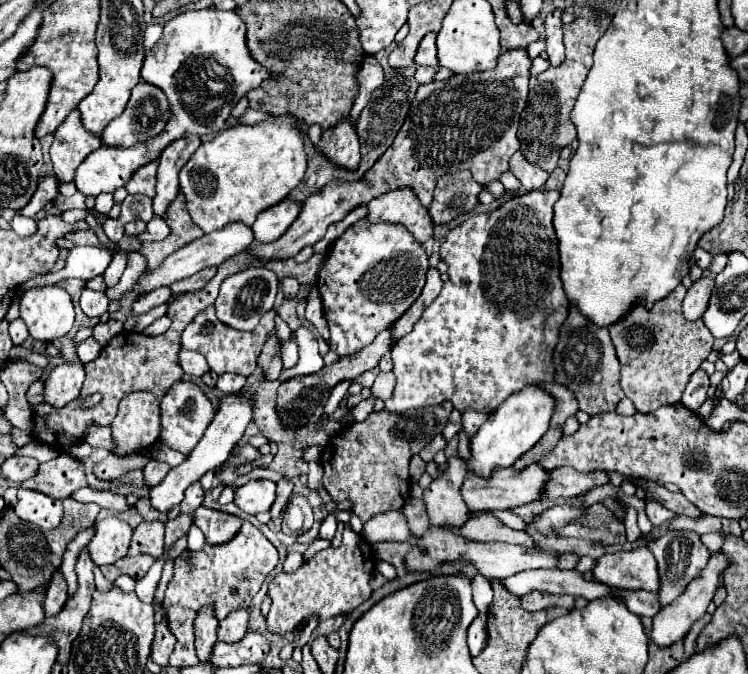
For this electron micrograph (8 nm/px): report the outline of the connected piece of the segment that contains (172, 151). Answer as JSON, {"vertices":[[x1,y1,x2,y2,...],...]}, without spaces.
{"vertices":[[193,135,191,139,175,139,163,149,157,169,157,195,153,197,153,211,157,215,163,217,167,205,175,199,175,193,179,191,179,171,197,151,199,143,201,139]]}

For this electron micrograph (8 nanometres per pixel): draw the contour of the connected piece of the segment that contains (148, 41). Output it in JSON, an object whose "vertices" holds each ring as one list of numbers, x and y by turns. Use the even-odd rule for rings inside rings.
{"vertices":[[153,24,147,26,143,40,145,54,151,51,151,49,161,38,162,34,163,27,161,25]]}

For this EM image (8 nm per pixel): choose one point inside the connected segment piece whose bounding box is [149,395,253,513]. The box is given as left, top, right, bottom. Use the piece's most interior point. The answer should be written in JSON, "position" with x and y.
{"position":[234,413]}

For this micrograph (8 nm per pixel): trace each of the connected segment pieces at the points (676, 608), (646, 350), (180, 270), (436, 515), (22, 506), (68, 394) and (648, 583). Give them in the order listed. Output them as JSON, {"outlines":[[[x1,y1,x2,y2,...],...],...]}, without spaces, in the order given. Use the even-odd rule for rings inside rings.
{"outlines":[[[715,553,711,555,711,561,707,565,707,569,703,571,703,577,699,577,699,581,695,581,691,587,685,589,683,597,679,597,679,601,673,601,671,605,667,605,667,609,661,609,655,617,653,617,653,625,651,625,651,641,659,647,671,647,679,641,685,639,685,635,689,633,691,625,701,619,707,613,707,605,711,603,715,589,719,587,719,573,727,567,727,559,723,557,723,553]],[[679,285,665,299,657,301,651,311,643,305,635,305,625,317,609,327,621,363,621,387,641,413,651,413,665,403,679,403,689,377,701,367,713,349,715,339,703,321,687,321,683,317,681,301,685,291,687,289]],[[235,221,235,223,231,223,231,225,225,225,223,229,219,229,219,231,215,231,215,233,207,233,207,235,203,235,201,239,195,239,193,243,189,243,189,245,181,247,179,251,175,251,171,257,167,257,167,261,163,261,163,265,161,265,159,269,151,271,149,275,141,275,141,277,135,281,133,289,135,289,137,293,147,293,147,291,153,291,153,289,157,289,157,287,161,287,161,285,167,287,167,285,179,281,179,279,191,277,193,273,197,273,197,271,201,271,201,269,205,269,205,267,221,265,221,263,227,261,229,257,233,257,233,255,241,253,243,249,247,249,247,247,253,243,253,239,255,239,255,237,253,237,253,229,251,229,249,225,245,225,245,223,241,223,241,221]],[[453,455,449,457,447,461,447,469,439,473,439,477,435,477,431,481,431,485,425,489,425,495,423,495,423,501,427,505,427,513,429,513,429,521,431,525,463,525,467,521,467,507,459,495,459,487,463,485,463,477,465,477,465,465,463,465,463,459,459,455]],[[19,489,19,501,15,505,15,513,33,525,39,525,43,529,53,529,61,523,63,517,63,503,59,499,53,499,49,495,31,491,31,489]],[[61,363,51,375,45,379,45,403,53,407,63,407,79,397,83,385,83,365,77,363]],[[647,547,633,551,617,551,597,559,593,567,595,581,623,591,655,591,659,589,659,575,655,557]]]}

